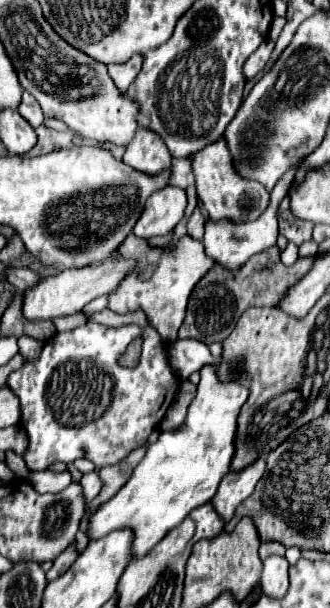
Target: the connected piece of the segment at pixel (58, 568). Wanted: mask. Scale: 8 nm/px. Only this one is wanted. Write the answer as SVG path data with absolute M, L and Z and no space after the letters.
M75 541L67 550L63 551L53 562L53 567L46 573L48 582L58 578L65 573L78 558L80 553L77 552Z

